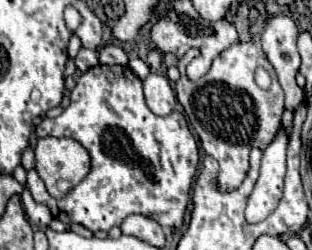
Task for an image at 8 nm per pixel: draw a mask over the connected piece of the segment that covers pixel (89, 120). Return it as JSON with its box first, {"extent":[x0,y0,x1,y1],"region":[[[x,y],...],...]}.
{"extent":[28,65,200,233],"region":[[[96,65],[84,71],[70,93],[70,105],[58,117],[42,119],[40,125],[36,127],[36,135],[38,137],[48,137],[48,135],[72,137],[88,149],[90,159],[92,159],[90,163],[92,169],[86,175],[86,179],[80,185],[76,185],[64,199],[58,199],[58,201],[48,195],[44,181],[38,177],[36,171],[28,173],[28,189],[34,201],[48,205],[54,217],[68,223],[80,223],[92,233],[96,231],[108,233],[112,227],[120,227],[128,215],[148,215],[162,227],[168,227],[174,233],[180,233],[184,225],[186,207],[190,201],[192,179],[196,175],[198,161],[200,161],[198,145],[182,113],[158,117],[146,107],[146,101],[142,95],[142,79],[134,75],[128,67]]]}

